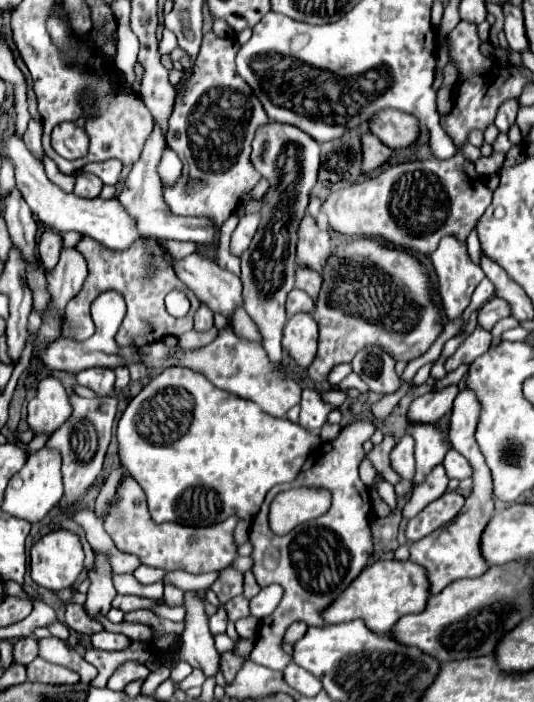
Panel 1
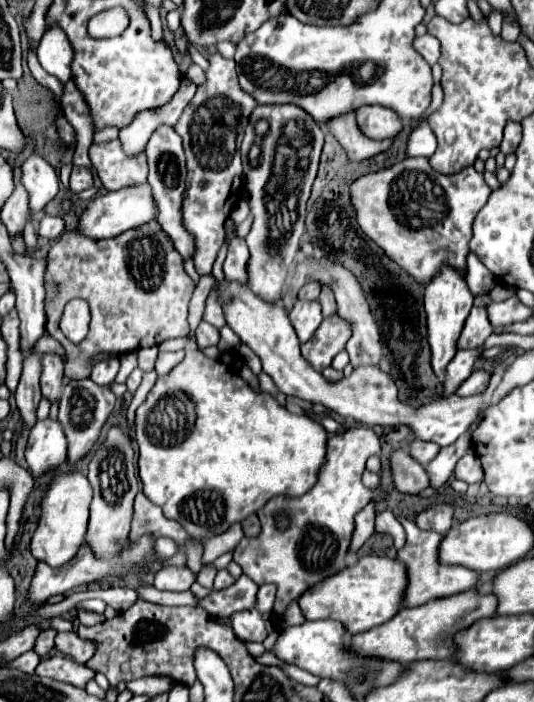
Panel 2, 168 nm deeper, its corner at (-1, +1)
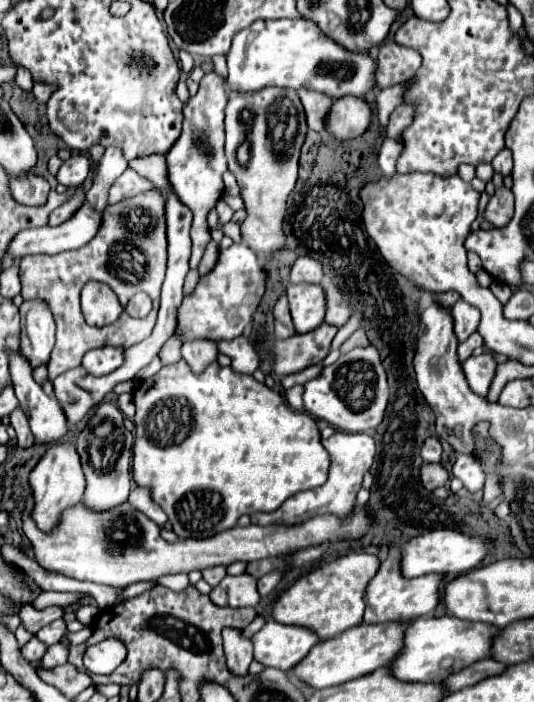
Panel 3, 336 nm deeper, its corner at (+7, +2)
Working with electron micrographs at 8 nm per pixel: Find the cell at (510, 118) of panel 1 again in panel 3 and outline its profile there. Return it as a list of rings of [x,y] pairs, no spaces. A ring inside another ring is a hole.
[[[502,148],[502,150],[496,154],[496,158],[492,160],[492,166],[494,166],[494,170],[500,172],[502,176],[510,174],[510,172],[512,172],[512,152],[510,152],[508,148]]]

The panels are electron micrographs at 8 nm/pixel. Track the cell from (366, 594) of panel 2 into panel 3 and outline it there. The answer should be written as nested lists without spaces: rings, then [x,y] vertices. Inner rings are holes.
[[[350,552],[334,562],[326,562],[304,574],[280,596],[280,600],[274,604],[272,618],[280,624],[306,626],[314,630],[320,640],[338,636],[344,630],[360,624],[360,618],[364,618],[364,590],[376,576],[378,568],[380,560],[364,552]]]

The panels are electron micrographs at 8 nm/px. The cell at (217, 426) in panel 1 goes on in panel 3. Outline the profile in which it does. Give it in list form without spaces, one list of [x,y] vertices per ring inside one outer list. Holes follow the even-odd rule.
[[[182,358],[170,366],[164,366],[156,376],[142,380],[134,390],[134,404],[136,404],[136,416],[134,416],[136,438],[134,438],[134,448],[132,448],[134,450],[134,458],[132,458],[134,482],[150,490],[150,498],[154,498],[154,502],[168,514],[172,530],[178,534],[178,538],[210,538],[212,534],[220,534],[228,528],[234,528],[236,520],[242,514],[272,512],[292,494],[298,494],[302,490],[308,490],[308,488],[314,488],[326,482],[330,458],[328,458],[326,448],[322,446],[322,436],[318,432],[316,420],[306,412],[292,410],[278,392],[270,390],[266,384],[260,384],[258,380],[254,380],[254,376],[234,372],[230,366],[222,368],[218,362],[212,362],[206,366],[202,374],[194,374],[190,366],[186,364],[186,360]]]

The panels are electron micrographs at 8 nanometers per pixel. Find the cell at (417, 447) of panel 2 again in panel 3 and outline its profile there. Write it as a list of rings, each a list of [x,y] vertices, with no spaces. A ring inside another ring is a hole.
[[[430,436],[424,440],[422,448],[420,448],[420,456],[424,462],[440,462],[440,454],[442,454],[442,446],[440,446],[440,440],[438,436]]]

